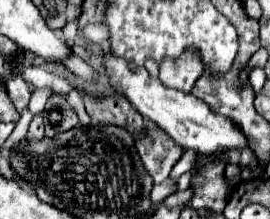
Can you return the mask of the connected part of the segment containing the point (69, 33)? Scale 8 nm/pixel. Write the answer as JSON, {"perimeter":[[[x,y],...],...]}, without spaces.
{"perimeter":[[[67,19],[66,25],[62,29],[62,39],[72,48],[74,46],[74,39],[77,35],[78,24],[73,19]]]}

